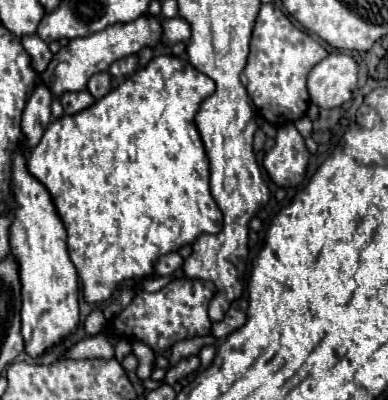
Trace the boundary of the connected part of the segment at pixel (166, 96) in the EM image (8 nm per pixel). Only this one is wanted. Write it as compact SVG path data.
M171 54L165 56L155 56L147 68L137 70L133 76L129 76L123 84L119 84L115 90L111 90L107 96L103 96L101 100L97 100L93 106L85 108L79 114L73 116L61 116L57 120L53 120L49 124L49 128L45 130L41 142L37 144L35 150L29 152L27 156L27 170L47 188L47 192L51 194L53 206L67 230L67 246L69 246L69 254L71 260L79 272L79 278L83 282L83 296L89 304L103 304L105 300L109 300L115 292L115 288L129 278L155 278L155 262L159 256L165 256L169 252L179 250L181 246L193 244L193 240L197 240L197 236L201 234L217 234L221 230L221 220L223 214L219 210L219 206L215 204L211 192L209 192L209 158L203 146L203 140L199 136L199 130L195 126L195 114L201 106L201 102L205 98L209 98L215 92L215 82L211 78L207 78L205 74L201 74L199 70L195 70L187 60L179 60Z

